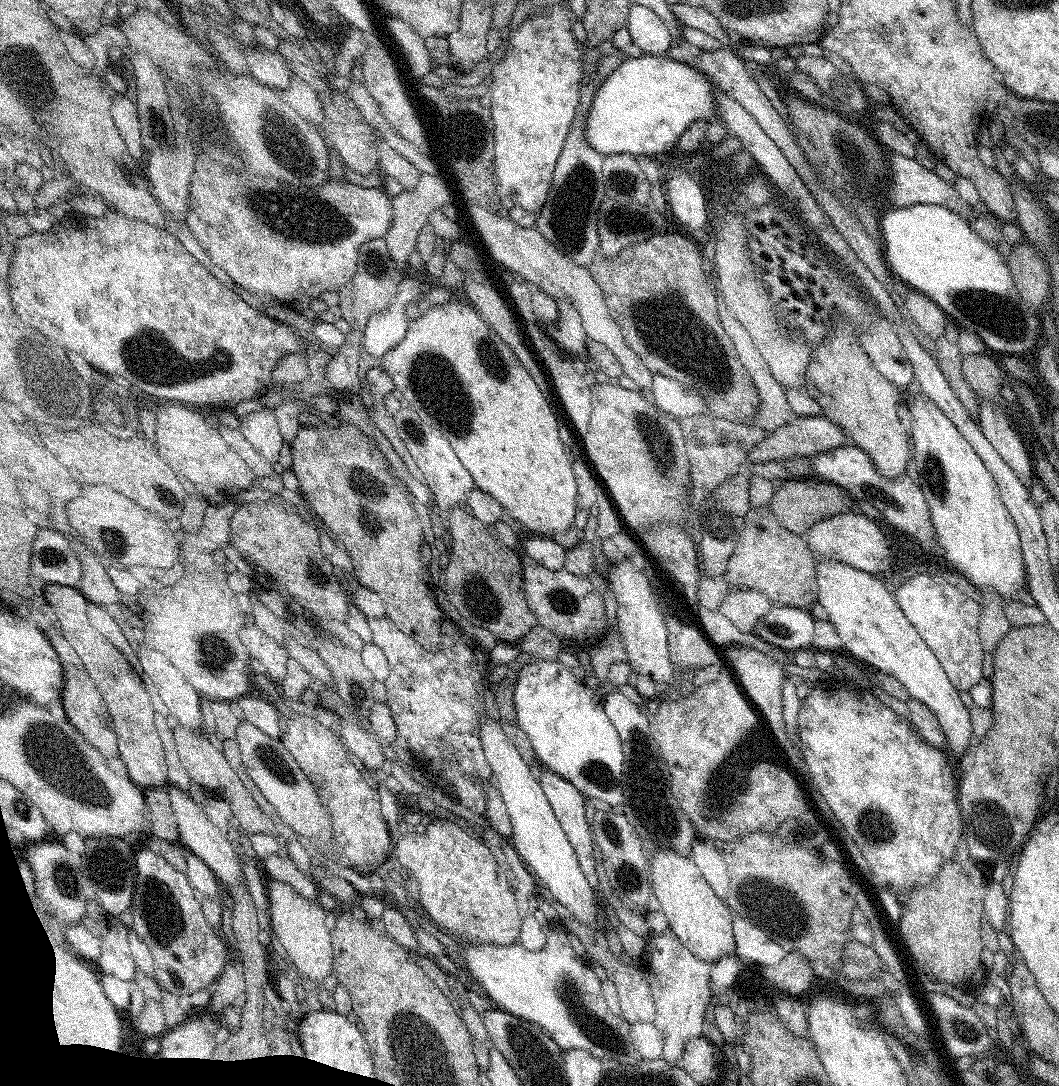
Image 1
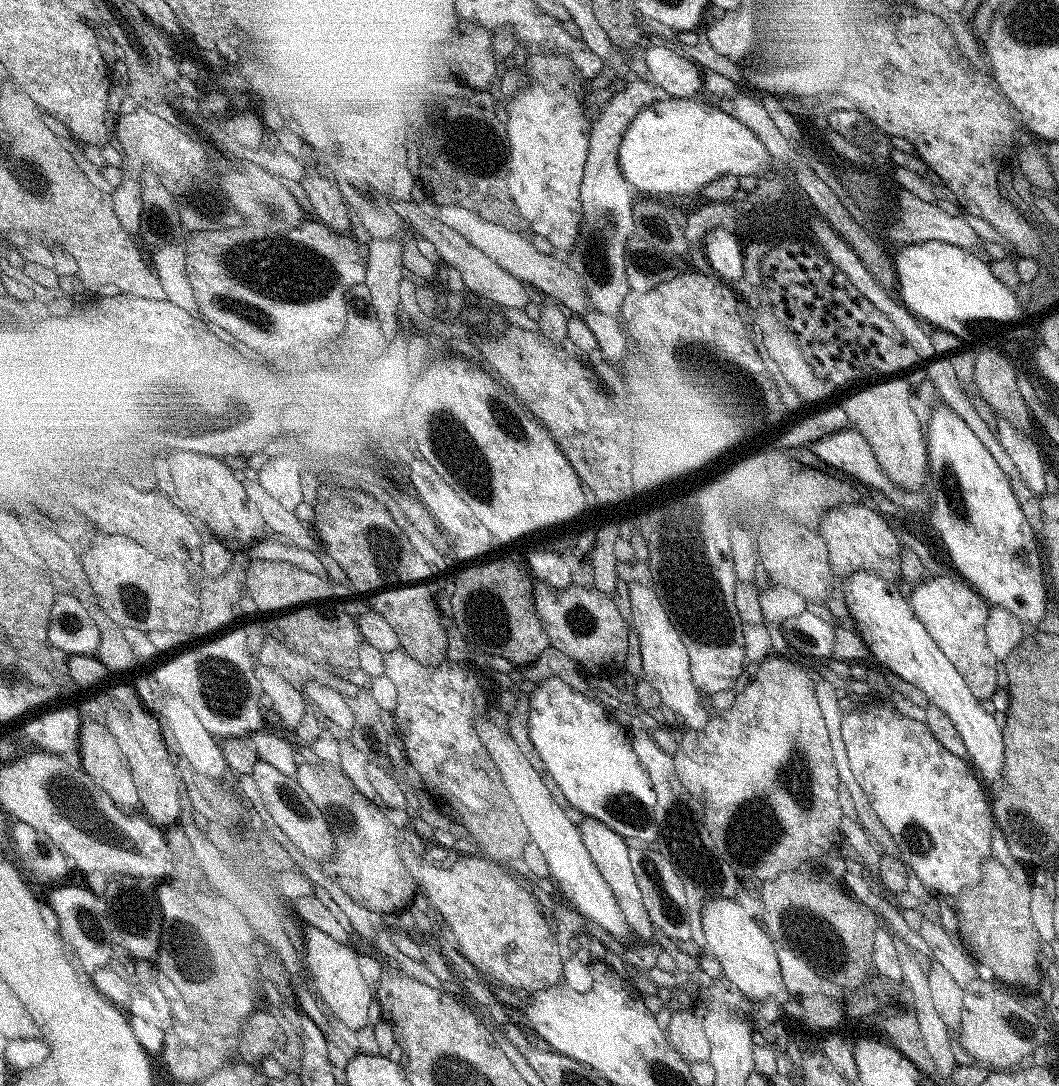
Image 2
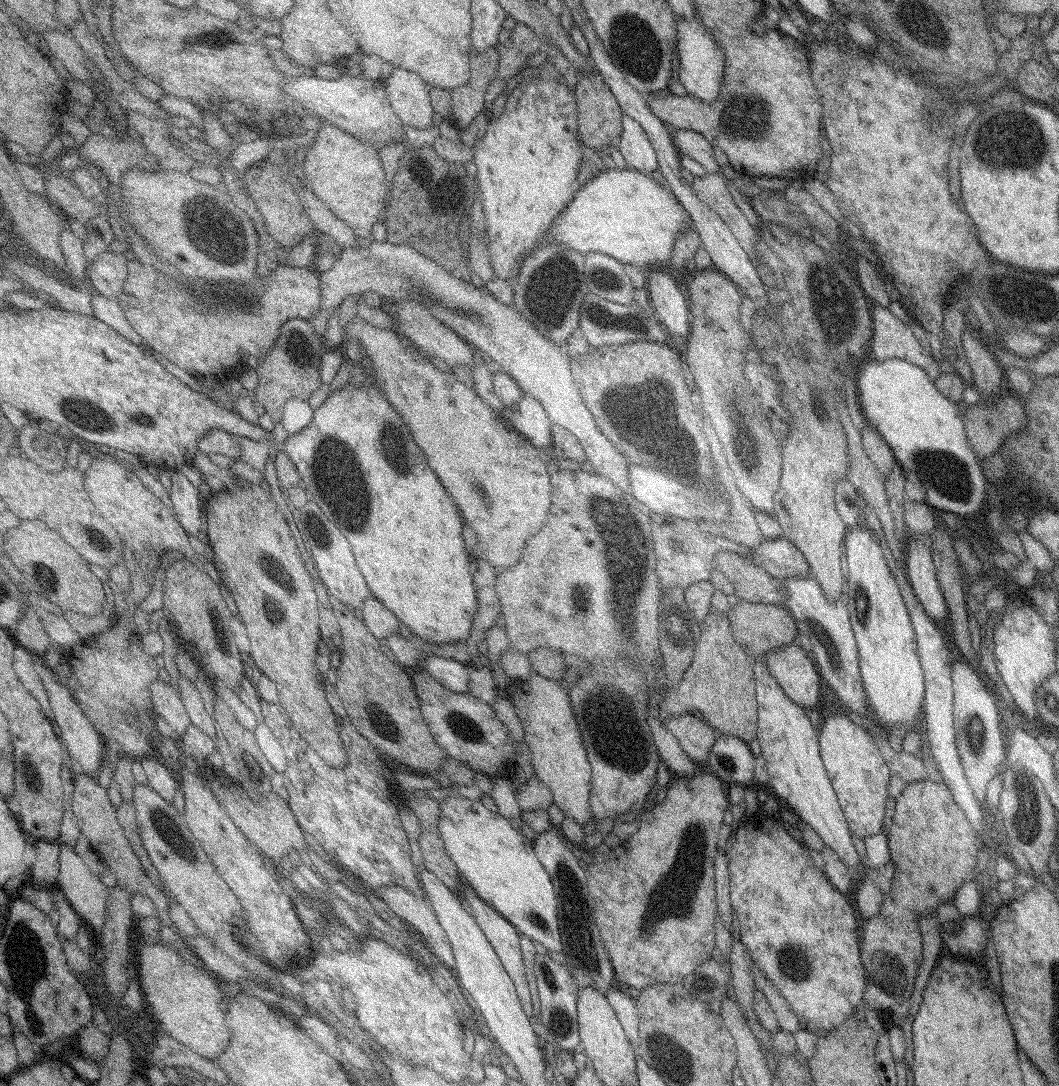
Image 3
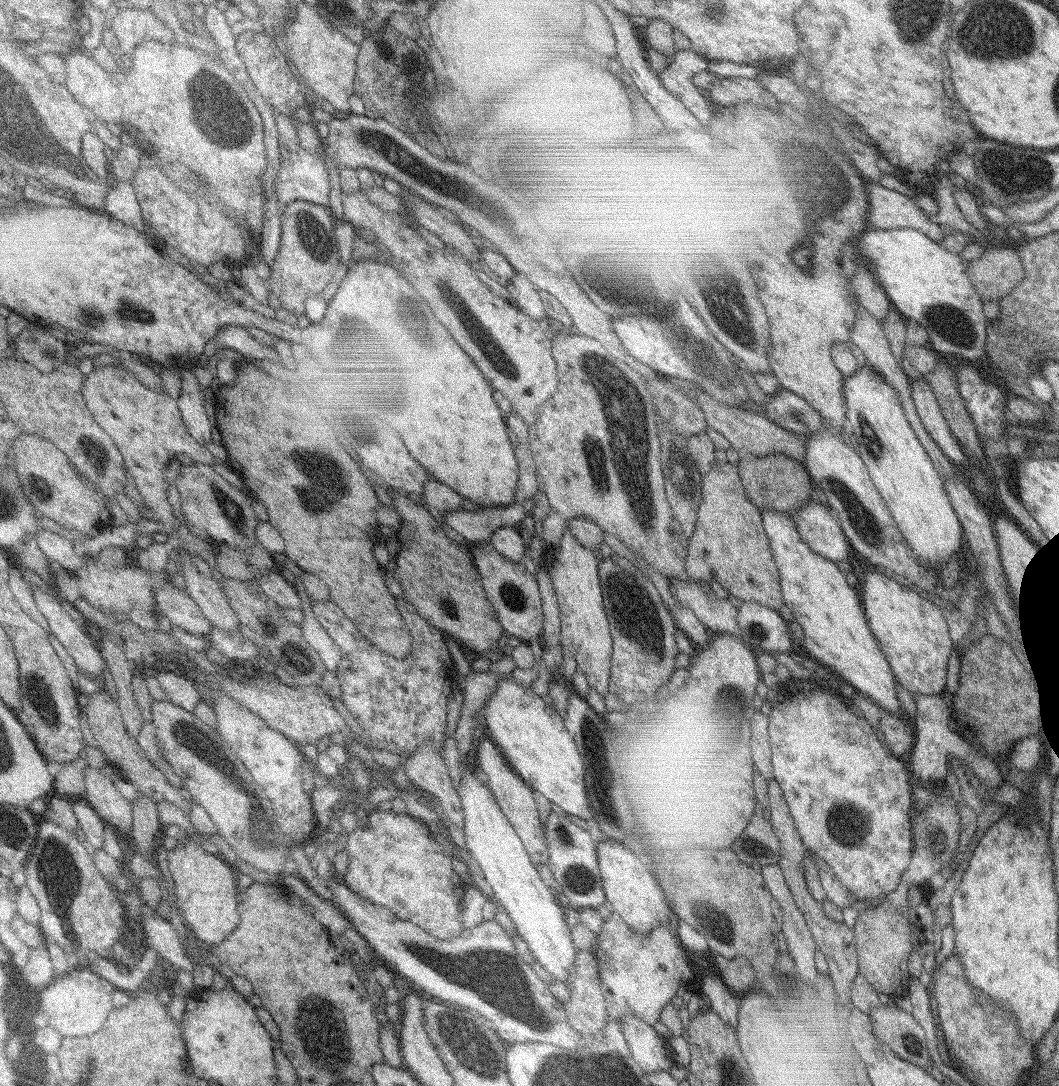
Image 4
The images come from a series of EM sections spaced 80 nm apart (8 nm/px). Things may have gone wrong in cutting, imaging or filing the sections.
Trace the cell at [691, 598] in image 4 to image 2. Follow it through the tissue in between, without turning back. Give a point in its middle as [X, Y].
[780, 602]

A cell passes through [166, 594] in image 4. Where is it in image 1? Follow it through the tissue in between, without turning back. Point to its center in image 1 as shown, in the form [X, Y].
[262, 646]

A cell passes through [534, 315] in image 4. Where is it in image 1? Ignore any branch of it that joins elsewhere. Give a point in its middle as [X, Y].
[570, 334]

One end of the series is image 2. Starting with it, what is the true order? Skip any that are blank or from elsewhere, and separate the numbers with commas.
2, 1, 3, 4

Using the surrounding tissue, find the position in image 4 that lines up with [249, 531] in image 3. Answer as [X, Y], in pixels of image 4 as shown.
[272, 428]

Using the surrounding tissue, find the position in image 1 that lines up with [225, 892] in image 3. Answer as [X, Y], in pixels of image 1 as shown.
[328, 810]

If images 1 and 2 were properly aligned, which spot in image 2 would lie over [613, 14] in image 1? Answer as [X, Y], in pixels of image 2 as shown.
[631, 53]

